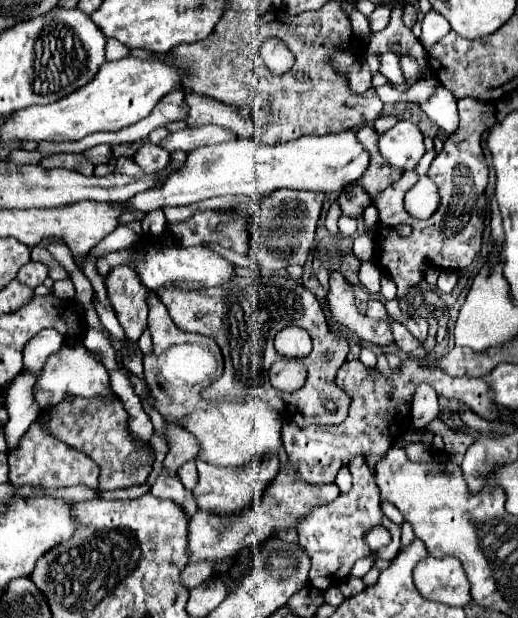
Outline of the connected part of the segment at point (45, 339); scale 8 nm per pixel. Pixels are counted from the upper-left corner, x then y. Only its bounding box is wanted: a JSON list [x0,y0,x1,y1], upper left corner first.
[23,330,63,376]

